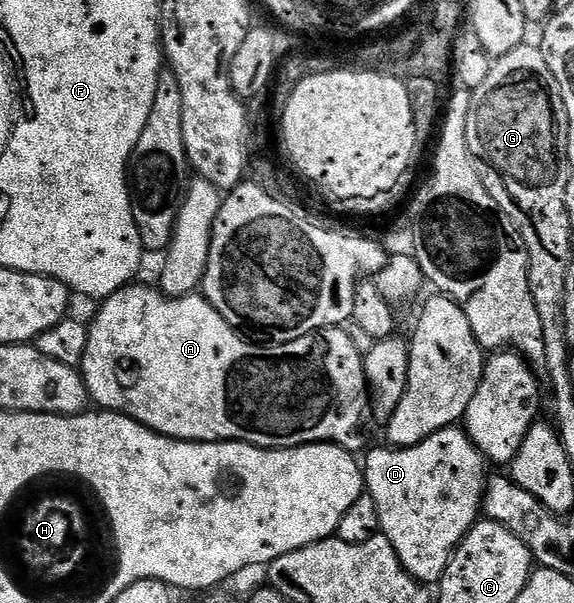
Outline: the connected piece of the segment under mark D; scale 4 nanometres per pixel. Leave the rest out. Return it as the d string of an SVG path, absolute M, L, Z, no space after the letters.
M449 426L440 432L436 432L432 436L428 436L428 440L424 440L415 446L404 446L401 448L385 448L386 450L374 450L367 456L366 462L364 458L364 490L365 493L372 496L372 500L376 500L376 512L380 516L379 531L392 544L392 548L396 548L396 556L400 560L400 564L408 573L411 574L416 581L423 584L441 583L442 573L448 568L450 558L454 555L458 545L464 540L464 536L474 526L475 522L479 521L482 514L482 498L486 494L486 479L488 477L488 459L466 433L465 429L458 426Z

